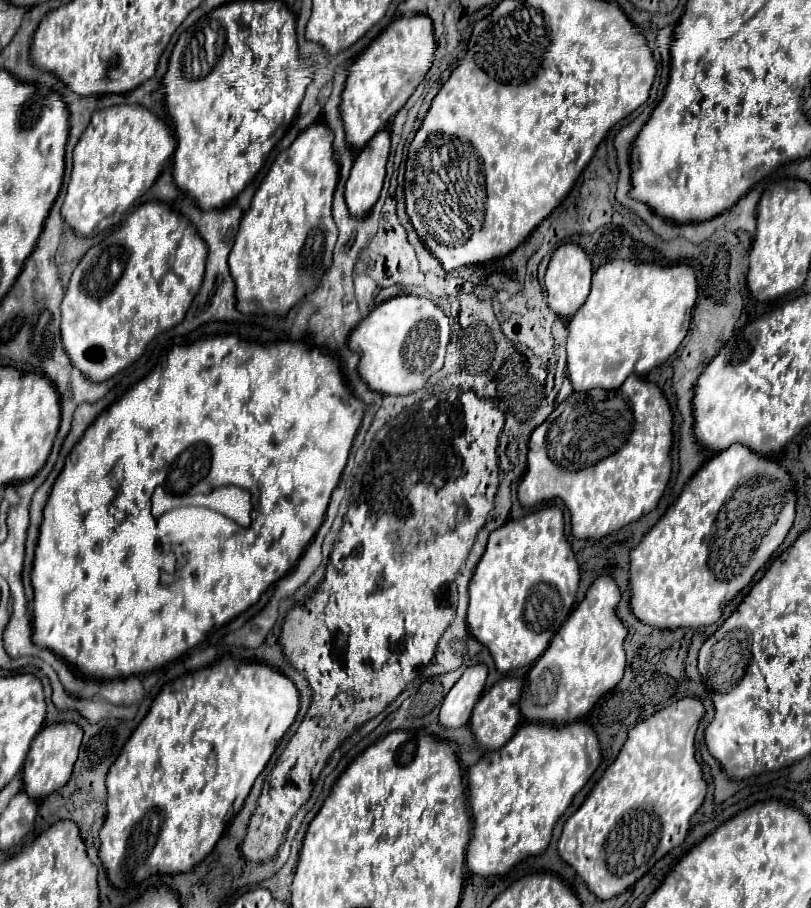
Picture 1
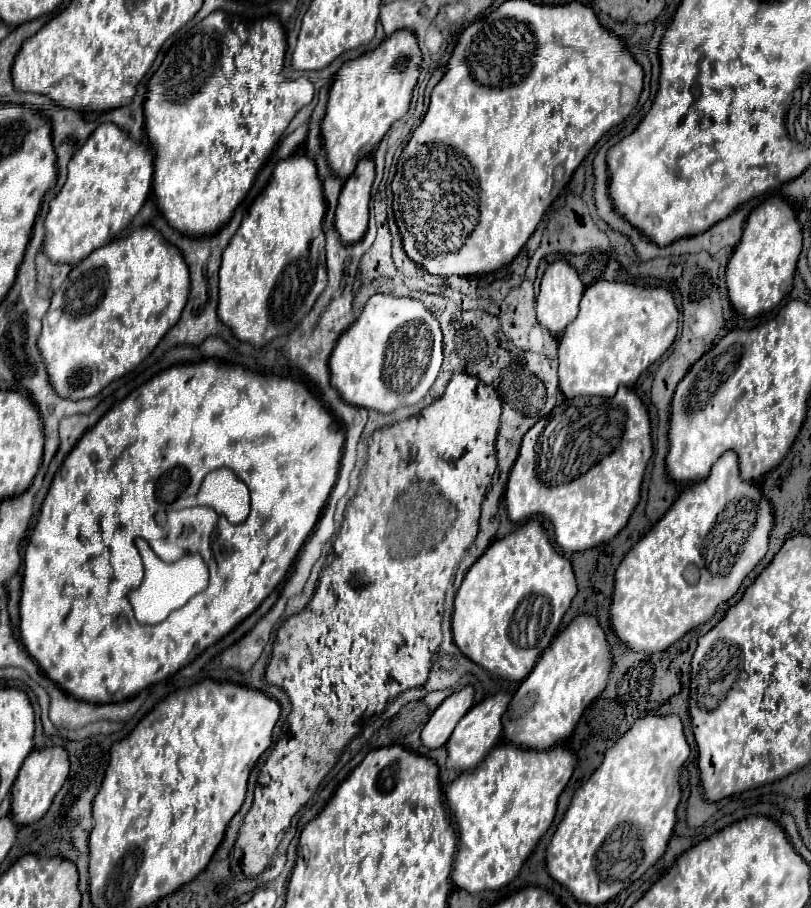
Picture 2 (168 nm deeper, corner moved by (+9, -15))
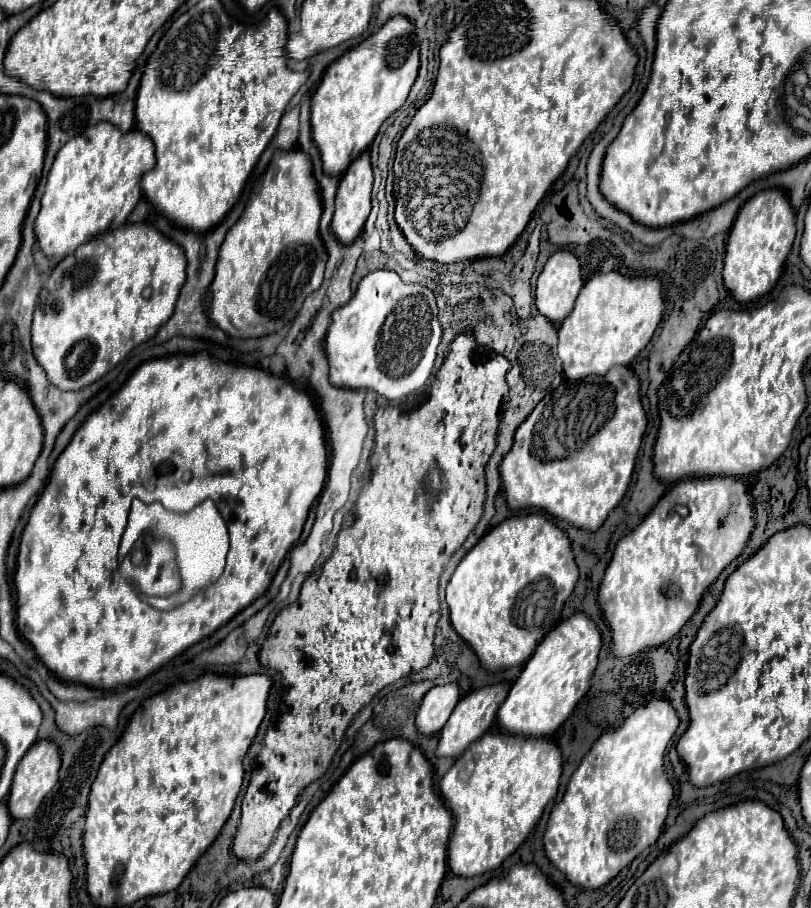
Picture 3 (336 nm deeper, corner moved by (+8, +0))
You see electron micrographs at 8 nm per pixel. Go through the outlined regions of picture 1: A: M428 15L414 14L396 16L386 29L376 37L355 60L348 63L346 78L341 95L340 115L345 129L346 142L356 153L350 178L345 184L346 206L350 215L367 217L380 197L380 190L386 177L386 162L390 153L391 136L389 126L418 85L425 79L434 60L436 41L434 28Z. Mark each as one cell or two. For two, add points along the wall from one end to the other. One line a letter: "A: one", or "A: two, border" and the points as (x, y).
A: two, border (387, 129), (380, 130), (356, 153)

